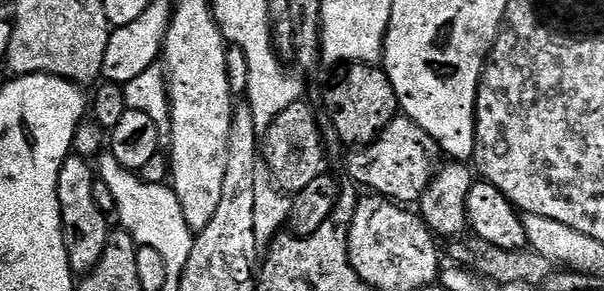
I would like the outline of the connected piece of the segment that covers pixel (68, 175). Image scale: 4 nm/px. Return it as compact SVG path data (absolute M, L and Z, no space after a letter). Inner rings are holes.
M81 155L67 157L58 176L58 198L62 212L62 230L64 243L68 251L70 268L75 274L85 275L93 271L106 250L106 244L112 232L107 214L97 207L93 195L93 183L96 180L96 169L87 158Z

